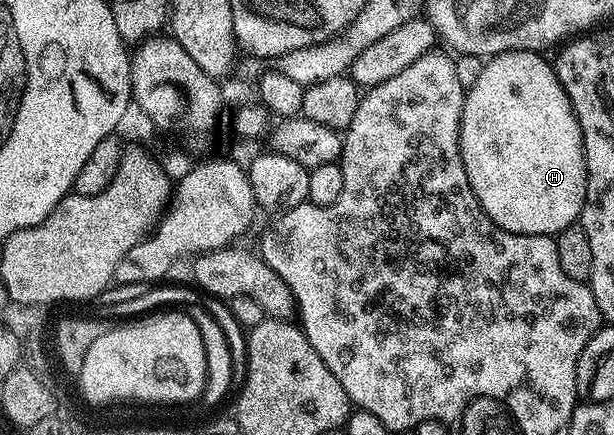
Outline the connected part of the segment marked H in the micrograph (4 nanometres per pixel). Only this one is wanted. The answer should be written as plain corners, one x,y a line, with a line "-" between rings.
512,50
506,54
494,54
484,63
485,66
477,74
473,83
468,83
465,91
465,103
461,108
461,126
458,128
459,144
463,156
463,168
467,172
467,180
479,200
479,204
487,212
487,216
496,226
502,226
513,234
547,234
555,236
563,228
574,225
580,219
581,209
585,203
587,192
587,168
585,167
585,149
583,136
579,128
579,120
573,111
567,92
559,84
557,74
552,65
544,62
540,53
531,50

